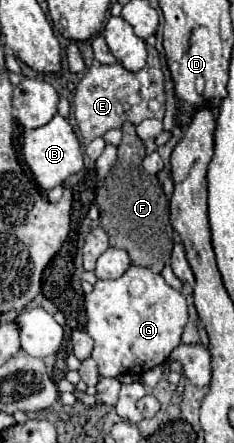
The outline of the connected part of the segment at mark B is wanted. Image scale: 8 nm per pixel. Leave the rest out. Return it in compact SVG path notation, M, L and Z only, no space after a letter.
M59 113L49 123L25 133L23 157L29 165L29 169L33 171L37 183L43 189L53 189L55 185L61 185L63 181L67 181L73 173L77 173L83 167L83 153L81 153L77 135L75 135L71 123L65 117L61 117Z

